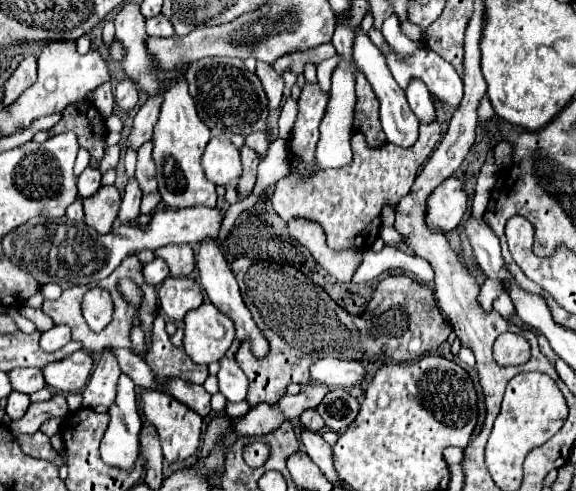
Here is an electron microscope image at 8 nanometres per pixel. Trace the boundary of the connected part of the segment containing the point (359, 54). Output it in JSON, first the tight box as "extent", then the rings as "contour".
{"extent":[353,28,419,148],"contour":[[[357,28],[357,36],[355,36],[355,46],[353,46],[353,60],[357,64],[357,70],[363,72],[367,76],[367,80],[371,82],[379,102],[381,102],[381,124],[383,124],[383,130],[387,134],[387,140],[395,146],[403,146],[403,148],[409,148],[417,142],[419,138],[419,120],[415,118],[413,110],[409,108],[409,102],[405,98],[405,92],[399,88],[399,84],[393,80],[389,68],[387,68],[387,62],[383,58],[383,54],[379,52],[379,48],[369,40],[369,36],[365,36],[361,32],[361,28]]]}

